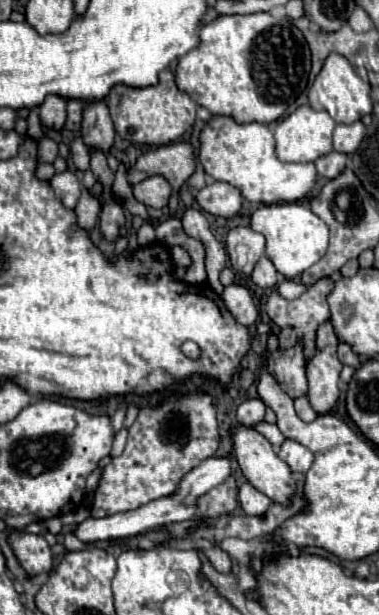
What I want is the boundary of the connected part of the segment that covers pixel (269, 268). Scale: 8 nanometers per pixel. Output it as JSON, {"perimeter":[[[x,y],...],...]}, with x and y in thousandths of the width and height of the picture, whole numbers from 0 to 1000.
{"perimeter":[[[689,420],[683,429],[673,429],[673,439],[662,446],[662,455],[689,468],[720,468],[731,462],[731,439],[710,420]]]}

